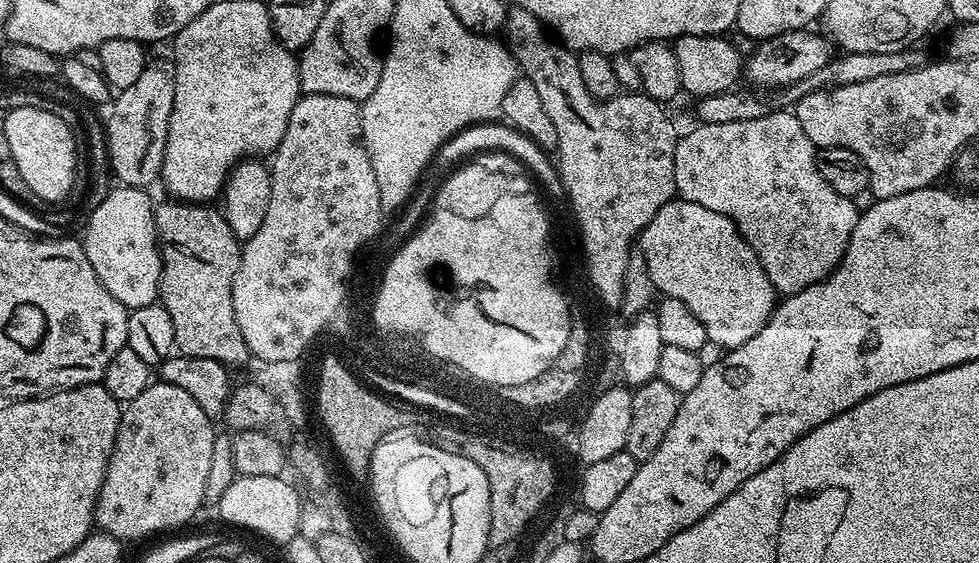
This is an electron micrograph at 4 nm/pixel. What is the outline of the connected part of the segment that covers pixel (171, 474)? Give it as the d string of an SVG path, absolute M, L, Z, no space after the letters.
M153 382L148 385L146 390L142 390L142 394L138 394L138 398L127 401L120 413L120 429L116 435L116 441L108 459L108 469L96 499L95 527L101 532L110 533L121 542L127 542L127 540L140 540L143 536L152 536L155 532L168 532L171 528L180 528L183 524L190 523L195 518L196 511L202 506L205 507L206 504L204 499L206 478L210 474L210 457L214 451L214 438L218 435L217 429L212 429L212 424L214 424L213 417L205 414L202 406L198 406L198 402L194 402L194 398L190 398L190 394L186 394L186 390L181 390L179 386L170 386L163 382Z

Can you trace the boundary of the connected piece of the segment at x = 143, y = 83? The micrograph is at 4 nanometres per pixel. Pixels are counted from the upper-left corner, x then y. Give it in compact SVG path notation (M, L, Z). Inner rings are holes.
M152 58L142 70L141 77L133 85L121 89L118 98L113 99L112 112L104 127L111 173L121 185L148 188L159 179L176 82L175 63L171 59Z

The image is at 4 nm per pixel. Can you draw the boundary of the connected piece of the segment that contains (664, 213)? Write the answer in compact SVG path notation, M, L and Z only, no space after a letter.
M673 198L666 206L662 206L640 233L638 251L646 258L646 266L657 293L686 302L698 322L706 326L709 341L717 343L724 350L742 346L742 342L750 342L750 338L754 338L754 334L766 326L772 309L778 303L776 288L762 270L752 247L742 238L736 223L728 216L706 210L706 206L698 206L698 202Z

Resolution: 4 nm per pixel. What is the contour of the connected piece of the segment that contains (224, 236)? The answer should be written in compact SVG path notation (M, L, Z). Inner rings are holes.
M175 198L165 199L165 204L157 203L154 208L156 234L160 250L160 295L159 303L170 314L174 322L175 351L182 356L210 358L225 366L244 364L250 360L246 338L238 330L234 318L234 274L238 274L240 265L241 241L230 230L223 211L212 209L212 206L181 202Z

